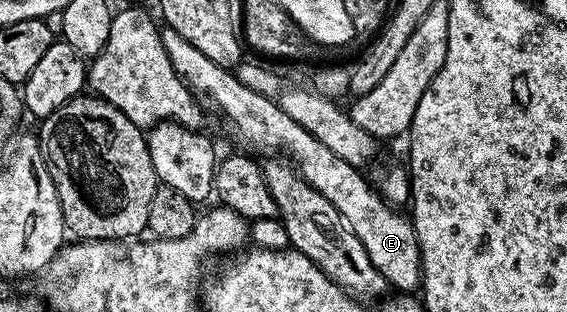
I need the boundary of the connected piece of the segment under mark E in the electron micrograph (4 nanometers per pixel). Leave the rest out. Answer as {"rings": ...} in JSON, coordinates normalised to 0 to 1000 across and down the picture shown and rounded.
{"rings":[[[287,87],[284,106],[289,160],[296,160],[296,186],[314,231],[316,250],[326,256],[351,311],[365,308],[399,369],[400,391],[427,446],[427,462],[434,471],[429,478],[448,494],[497,494],[497,484],[504,484],[503,497],[529,561],[550,599],[564,609],[564,622],[571,622],[571,635],[578,635],[586,660],[593,660],[621,750],[628,750],[642,801],[649,801],[656,853],[670,865],[683,913],[709,942],[728,939],[739,920],[744,891],[744,811],[737,801],[728,702],[683,651],[672,612],[660,606],[658,615],[633,542],[607,519],[607,506],[598,506],[594,494],[586,494],[586,481],[578,481],[571,455],[543,429],[543,417],[536,417],[529,391],[515,391],[515,378],[508,378],[508,365],[501,365],[501,353],[494,353],[487,327],[466,314],[466,301],[451,301],[451,288],[437,288],[437,276],[430,276],[430,263],[423,263],[420,240],[407,221],[392,218],[381,199],[374,199],[374,186],[353,173],[353,160],[346,160],[339,135],[310,109],[310,96]]]}

